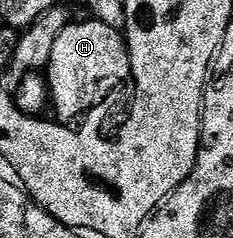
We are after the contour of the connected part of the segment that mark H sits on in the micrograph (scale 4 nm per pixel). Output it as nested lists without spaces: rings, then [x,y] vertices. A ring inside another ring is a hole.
[[[79,24],[79,26],[57,26],[63,28],[63,36],[55,42],[53,50],[53,80],[51,88],[57,98],[59,114],[67,122],[89,122],[99,108],[99,100],[111,96],[117,90],[117,84],[127,74],[129,50],[127,46],[105,26],[99,24]],[[91,82],[99,90],[95,102],[91,98]]]

